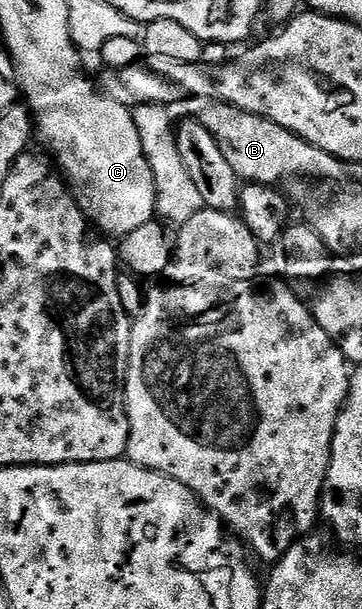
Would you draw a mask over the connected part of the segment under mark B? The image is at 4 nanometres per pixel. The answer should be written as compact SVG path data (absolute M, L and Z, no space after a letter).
M193 98L186 101L186 108L186 115L190 119L201 122L205 130L213 134L217 146L221 146L221 154L225 154L229 166L233 166L240 181L279 186L292 178L306 178L316 182L315 180L339 180L343 176L344 161L277 126L277 122L249 114L221 100Z

